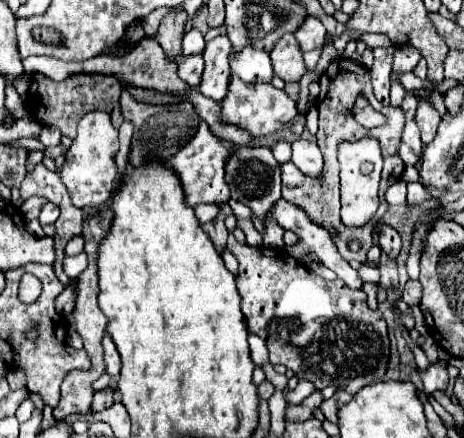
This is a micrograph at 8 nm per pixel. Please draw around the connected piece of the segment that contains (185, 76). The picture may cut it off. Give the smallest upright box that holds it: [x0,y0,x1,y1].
[179,56,203,88]

